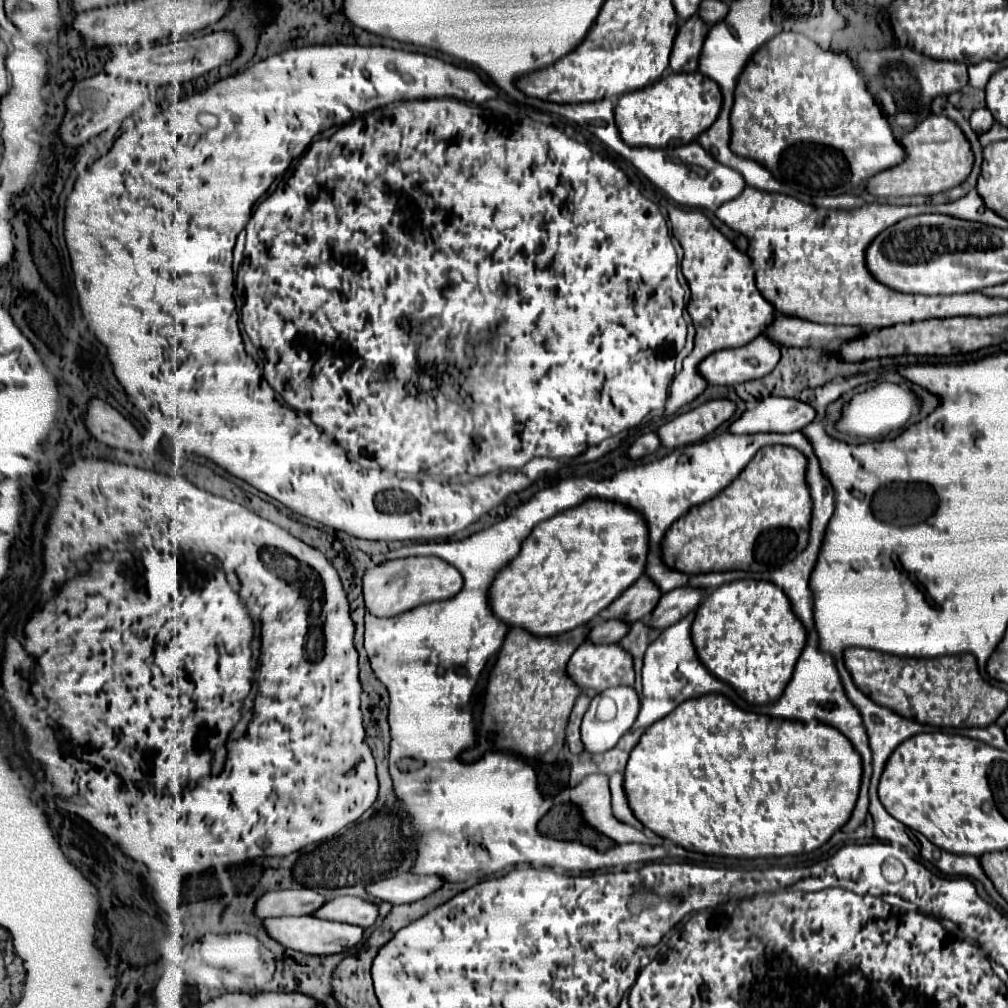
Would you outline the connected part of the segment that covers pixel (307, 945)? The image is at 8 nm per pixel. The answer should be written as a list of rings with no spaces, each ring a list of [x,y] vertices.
[[[284,916],[284,918],[268,918],[264,920],[264,926],[272,938],[282,942],[286,948],[304,952],[304,954],[336,954],[348,948],[354,948],[362,938],[364,938],[364,928],[360,926],[350,926],[344,922],[330,922],[330,920],[320,920],[316,916]]]

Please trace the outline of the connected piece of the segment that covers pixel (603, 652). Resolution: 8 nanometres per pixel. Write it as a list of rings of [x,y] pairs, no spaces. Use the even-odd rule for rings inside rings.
[[[584,642],[568,662],[568,674],[584,688],[606,690],[620,684],[634,684],[634,662],[632,654],[620,644],[600,644],[596,650],[594,642]]]

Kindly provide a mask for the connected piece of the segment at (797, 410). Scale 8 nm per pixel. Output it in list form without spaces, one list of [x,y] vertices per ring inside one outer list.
[[[772,396],[758,402],[758,406],[746,410],[732,426],[734,434],[756,432],[794,432],[802,430],[816,418],[816,410],[798,398]]]

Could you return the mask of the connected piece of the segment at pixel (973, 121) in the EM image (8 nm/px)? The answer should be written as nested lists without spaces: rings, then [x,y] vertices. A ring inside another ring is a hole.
[[[980,108],[980,110],[976,110],[976,112],[970,116],[970,126],[972,126],[972,130],[974,130],[976,134],[982,134],[982,132],[990,130],[992,124],[994,124],[994,118],[992,118],[992,114],[990,114],[988,108]]]

